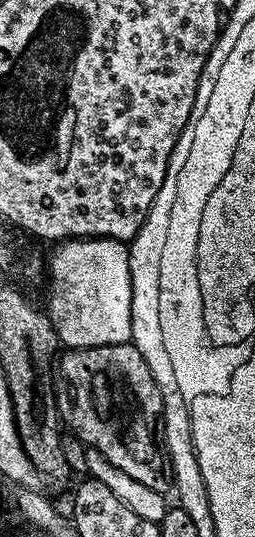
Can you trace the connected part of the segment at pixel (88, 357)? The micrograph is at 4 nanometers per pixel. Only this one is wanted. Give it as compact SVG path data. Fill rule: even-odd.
M137 344L66 351L56 369L59 374L66 373L64 421L71 425L74 436L87 447L100 451L124 475L158 493L169 494L174 476L162 434L162 396Z

